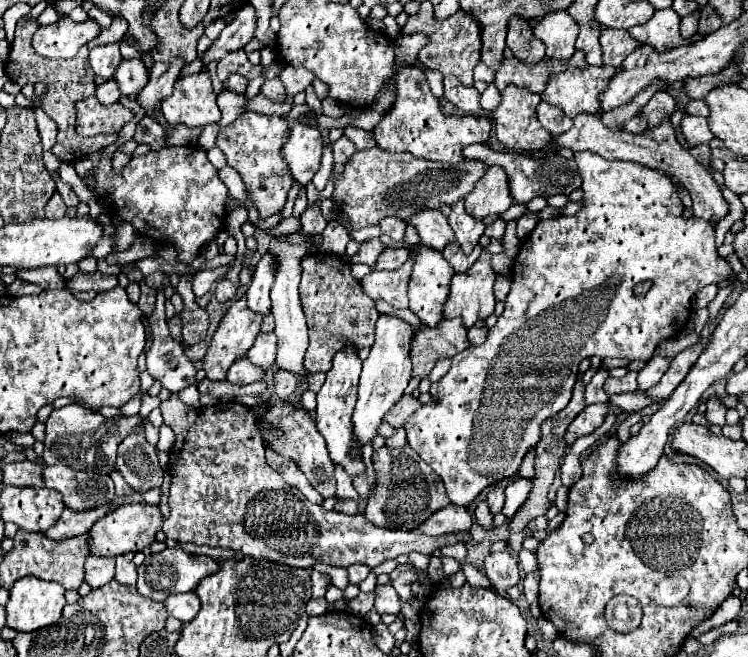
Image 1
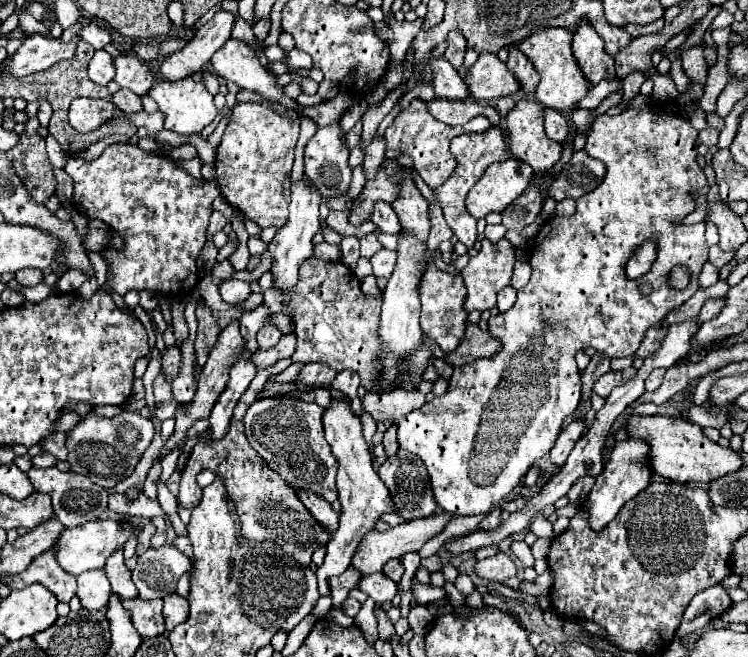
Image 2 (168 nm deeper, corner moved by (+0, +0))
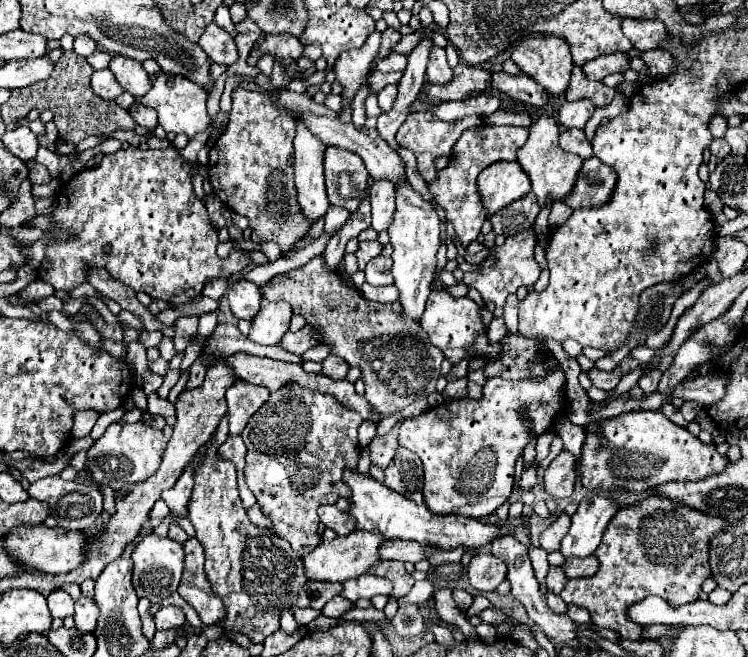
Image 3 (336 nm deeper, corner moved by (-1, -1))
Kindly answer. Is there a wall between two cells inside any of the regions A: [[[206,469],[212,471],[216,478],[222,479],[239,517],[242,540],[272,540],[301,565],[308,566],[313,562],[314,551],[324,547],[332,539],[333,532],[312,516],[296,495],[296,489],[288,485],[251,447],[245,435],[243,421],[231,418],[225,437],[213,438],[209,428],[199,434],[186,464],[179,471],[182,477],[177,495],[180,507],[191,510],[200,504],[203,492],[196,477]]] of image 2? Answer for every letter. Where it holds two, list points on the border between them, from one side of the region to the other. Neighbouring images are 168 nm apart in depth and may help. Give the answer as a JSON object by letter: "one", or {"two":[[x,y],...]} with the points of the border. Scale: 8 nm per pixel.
{"A":"one"}

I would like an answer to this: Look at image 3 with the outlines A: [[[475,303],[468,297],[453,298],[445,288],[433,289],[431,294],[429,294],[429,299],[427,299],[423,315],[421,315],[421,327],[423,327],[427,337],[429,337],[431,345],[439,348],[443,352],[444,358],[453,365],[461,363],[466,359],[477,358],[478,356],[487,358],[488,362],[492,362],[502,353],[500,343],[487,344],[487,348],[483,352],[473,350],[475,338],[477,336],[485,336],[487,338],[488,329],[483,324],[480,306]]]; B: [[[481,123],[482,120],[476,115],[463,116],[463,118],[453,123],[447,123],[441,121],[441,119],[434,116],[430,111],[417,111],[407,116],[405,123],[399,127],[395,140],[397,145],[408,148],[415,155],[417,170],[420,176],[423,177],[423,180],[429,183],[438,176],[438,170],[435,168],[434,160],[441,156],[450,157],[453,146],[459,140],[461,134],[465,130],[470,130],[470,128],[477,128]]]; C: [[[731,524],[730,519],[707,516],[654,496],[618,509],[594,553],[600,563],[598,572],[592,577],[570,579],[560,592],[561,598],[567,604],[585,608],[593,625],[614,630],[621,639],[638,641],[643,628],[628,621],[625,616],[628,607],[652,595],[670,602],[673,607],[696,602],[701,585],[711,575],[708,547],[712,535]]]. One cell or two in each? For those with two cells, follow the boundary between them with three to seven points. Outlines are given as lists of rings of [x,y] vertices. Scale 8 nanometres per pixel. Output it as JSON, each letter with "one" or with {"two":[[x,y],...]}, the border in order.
{"A":"one","B":"one","C":"one"}

